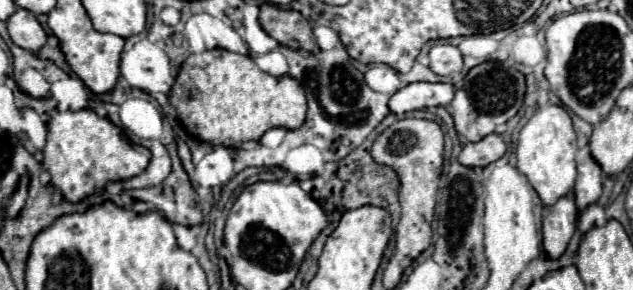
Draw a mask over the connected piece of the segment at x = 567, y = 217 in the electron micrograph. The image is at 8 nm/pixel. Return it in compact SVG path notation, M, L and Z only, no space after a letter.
M572 193L560 197L552 207L544 207L542 237L548 257L556 259L566 251L568 241L576 231L576 219L578 207Z

